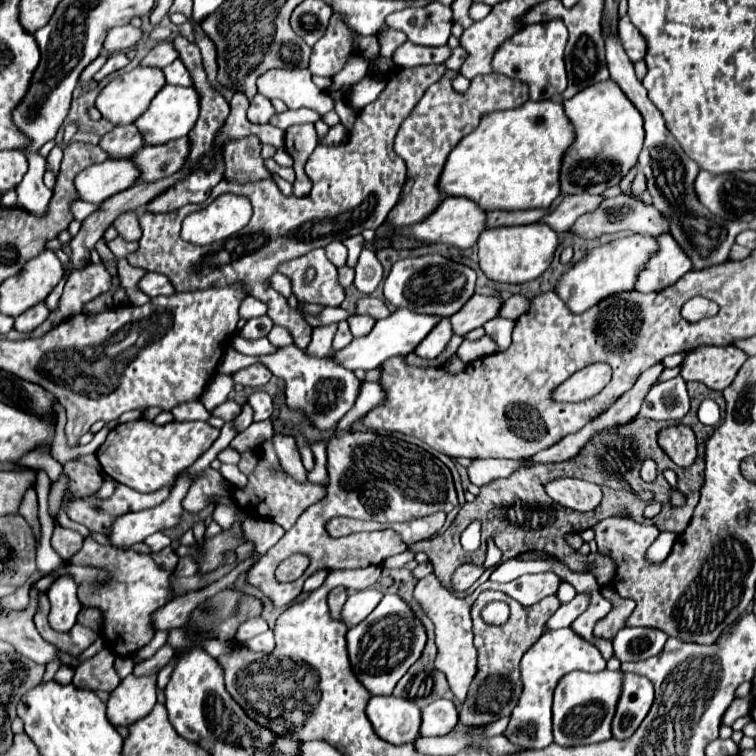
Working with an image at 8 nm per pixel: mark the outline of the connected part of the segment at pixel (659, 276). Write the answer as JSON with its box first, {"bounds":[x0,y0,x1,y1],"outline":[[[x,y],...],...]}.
{"bounds":[636,235,692,293],"outline":[[[660,235],[656,237],[656,241],[660,243],[660,251],[648,261],[646,269],[640,273],[636,283],[636,289],[642,293],[662,291],[674,285],[684,273],[692,269],[688,255],[672,239],[672,235]]]}

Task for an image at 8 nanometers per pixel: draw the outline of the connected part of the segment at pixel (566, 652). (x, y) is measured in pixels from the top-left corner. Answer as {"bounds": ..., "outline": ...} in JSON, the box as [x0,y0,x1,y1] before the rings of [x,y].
{"bounds":[506,627,606,749],"outline":[[[570,627],[546,631],[522,657],[520,673],[524,681],[524,691],[520,701],[512,713],[512,719],[506,729],[506,737],[518,743],[524,749],[544,749],[552,743],[552,695],[560,681],[570,671],[600,671],[606,669],[606,661],[602,659],[600,651],[584,641],[576,631]]]}

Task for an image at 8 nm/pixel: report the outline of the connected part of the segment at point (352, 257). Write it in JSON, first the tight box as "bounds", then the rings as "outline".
{"bounds":[344,235,362,267],"outline":[[[356,235],[356,237],[348,237],[346,241],[344,241],[344,245],[348,247],[348,267],[356,267],[356,263],[358,263],[358,257],[360,257],[360,251],[362,251],[362,235]]]}

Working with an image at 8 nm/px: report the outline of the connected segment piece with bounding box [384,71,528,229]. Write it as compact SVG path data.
M448 71L436 85L432 85L424 93L424 97L418 101L418 105L410 113L410 117L400 125L396 133L394 151L404 159L408 167L408 177L406 177L406 185L398 205L388 213L384 221L392 229L408 227L414 221L424 221L424 217L428 217L428 213L436 209L440 199L444 199L442 191L438 189L438 181L440 181L440 173L444 169L446 157L464 135L476 129L482 113L516 109L528 101L528 85L524 85L518 79L510 79L498 73L480 75L470 81L470 87L466 93L456 93L450 83L452 75L456 73Z

